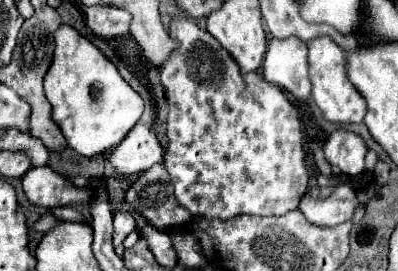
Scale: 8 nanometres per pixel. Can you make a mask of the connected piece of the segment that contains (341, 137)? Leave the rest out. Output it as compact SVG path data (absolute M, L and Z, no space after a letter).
M351 130L331 132L323 150L325 150L327 162L331 166L337 166L347 176L357 176L365 170L367 144L359 134Z

